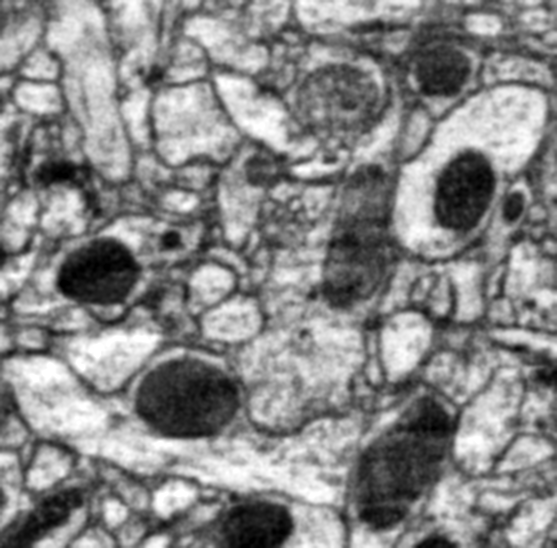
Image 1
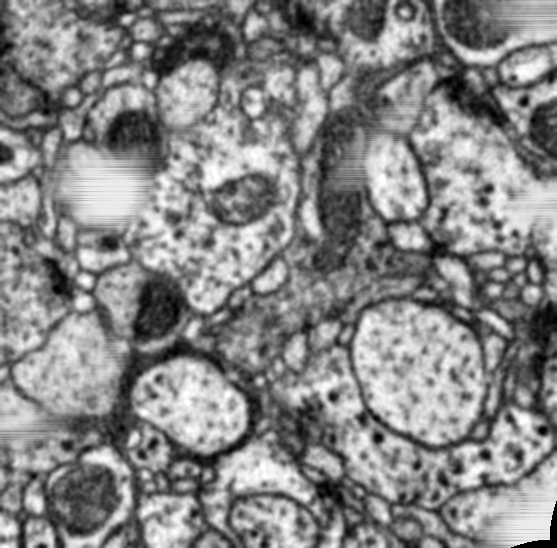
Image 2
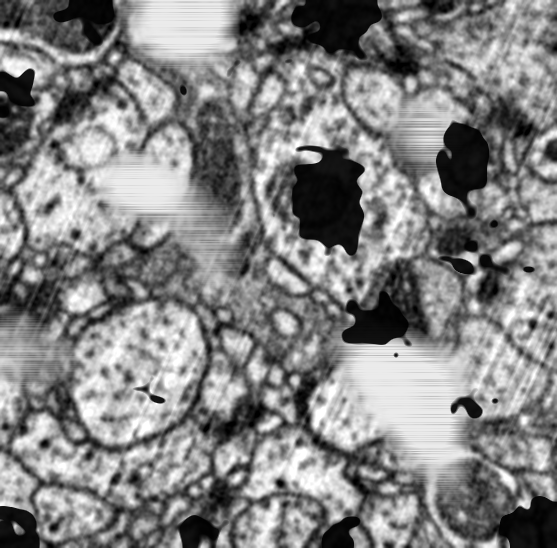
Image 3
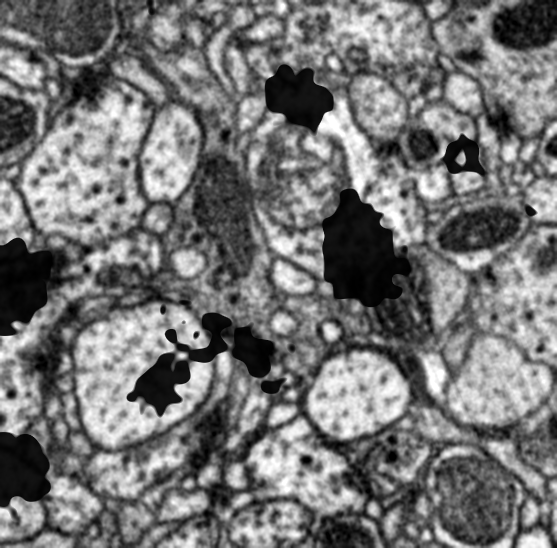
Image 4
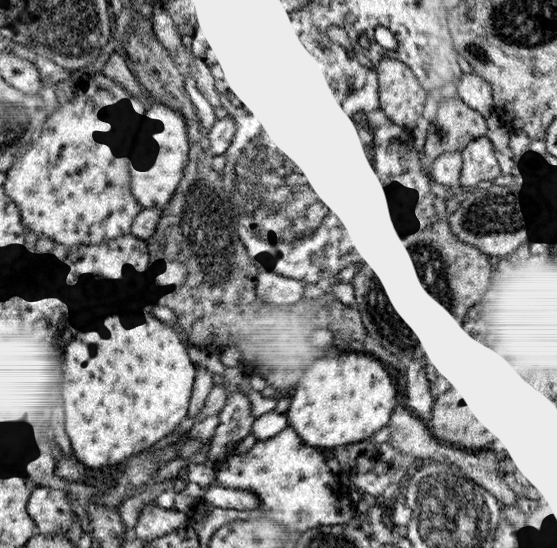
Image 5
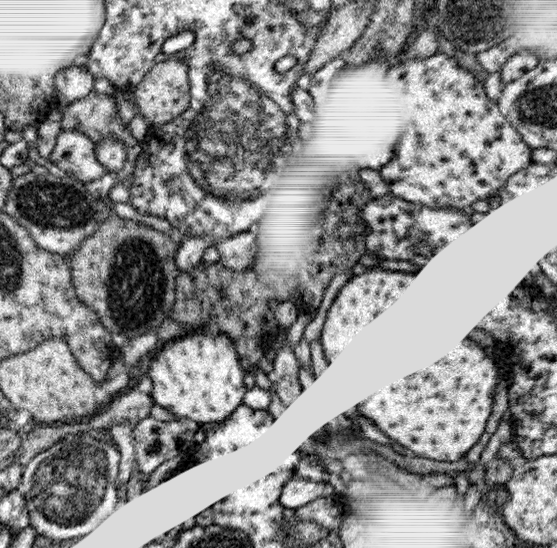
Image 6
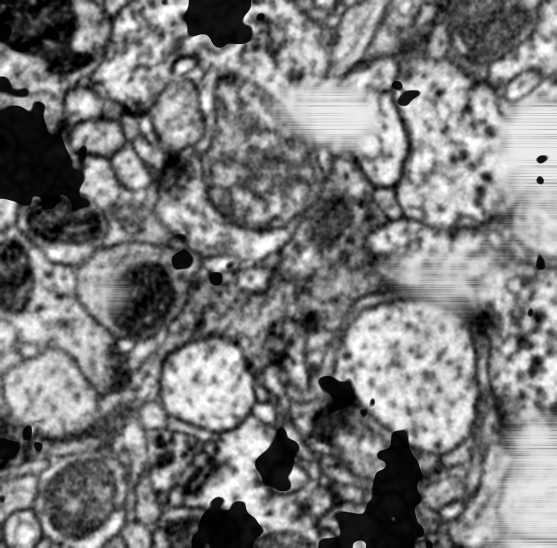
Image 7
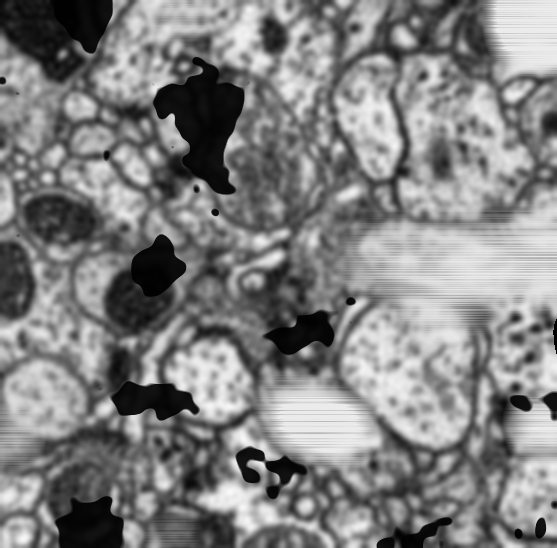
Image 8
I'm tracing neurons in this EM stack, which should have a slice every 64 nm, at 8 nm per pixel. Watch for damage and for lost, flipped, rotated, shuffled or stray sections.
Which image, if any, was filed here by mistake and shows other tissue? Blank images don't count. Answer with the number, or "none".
1

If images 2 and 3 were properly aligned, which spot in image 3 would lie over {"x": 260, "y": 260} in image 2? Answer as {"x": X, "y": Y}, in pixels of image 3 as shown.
{"x": 296, "y": 260}

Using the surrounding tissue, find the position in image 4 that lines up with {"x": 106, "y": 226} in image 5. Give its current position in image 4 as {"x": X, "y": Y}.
{"x": 120, "y": 215}

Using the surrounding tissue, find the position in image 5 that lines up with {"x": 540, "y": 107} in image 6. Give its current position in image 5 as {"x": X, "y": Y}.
{"x": 0, "y": 126}

